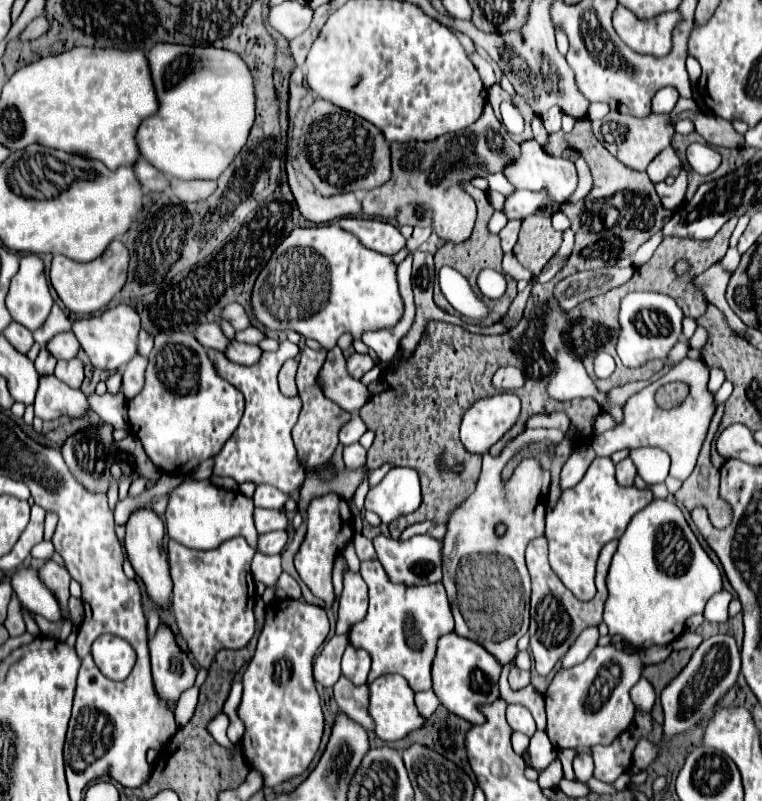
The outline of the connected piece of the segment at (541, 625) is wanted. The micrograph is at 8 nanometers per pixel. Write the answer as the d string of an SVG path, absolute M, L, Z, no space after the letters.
M545 536L533 540L527 546L527 568L531 574L531 626L529 626L529 636L531 636L531 654L535 662L535 670L541 676L547 676L549 672L555 670L557 662L563 658L567 648L575 642L575 638L581 634L583 628L587 626L599 626L603 622L603 608L607 600L607 570L611 564L611 556L617 550L617 542L609 542L603 546L599 554L599 566L597 566L597 594L589 602L579 602L557 578L557 574L551 570L549 560L547 560L547 540Z

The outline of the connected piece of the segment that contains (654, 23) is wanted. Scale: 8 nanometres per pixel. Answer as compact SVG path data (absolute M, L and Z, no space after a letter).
M617 6L613 26L621 40L639 54L665 56L671 50L671 32L679 22L679 12L663 12L655 18L641 20L625 6Z

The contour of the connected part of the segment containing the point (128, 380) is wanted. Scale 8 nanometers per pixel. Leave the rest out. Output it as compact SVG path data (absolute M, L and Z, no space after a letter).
M137 354L135 360L131 360L131 364L125 366L123 370L123 384L121 384L121 392L125 396L125 400L131 400L133 396L137 396L143 388L143 372L147 366L147 358Z

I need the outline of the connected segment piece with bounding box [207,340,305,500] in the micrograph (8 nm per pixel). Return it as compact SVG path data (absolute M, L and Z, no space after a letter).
M285 340L279 344L275 352L263 352L261 360L253 366L241 366L241 364L229 362L223 356L223 352L207 352L207 354L215 370L219 372L219 376L225 378L229 384L233 384L245 396L245 412L237 430L227 440L223 450L217 456L213 456L213 462L215 462L213 474L229 476L239 484L241 482L271 484L281 492L289 494L289 498L299 500L299 490L305 480L305 470L297 458L297 452L291 440L291 430L299 416L301 400L285 398L277 386L279 368L283 366L285 360L295 358L299 354L299 346Z

